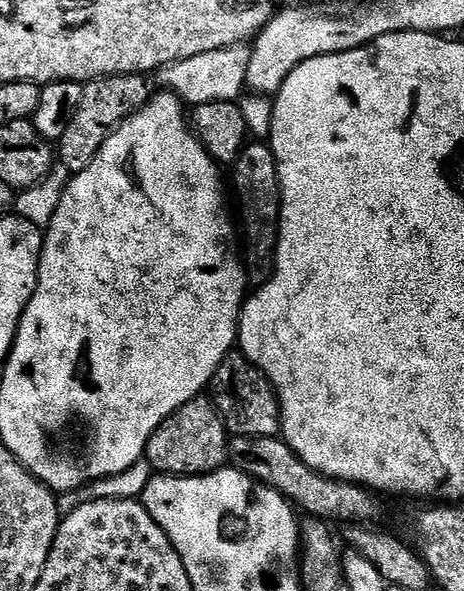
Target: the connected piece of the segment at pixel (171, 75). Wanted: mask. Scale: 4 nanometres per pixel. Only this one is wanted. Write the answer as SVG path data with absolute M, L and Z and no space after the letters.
M243 44L240 46L229 46L226 49L217 49L215 52L206 52L203 55L182 58L179 62L162 66L154 78L161 85L161 89L177 95L185 105L195 107L200 104L215 103L217 101L232 102L240 98L240 94L245 91L248 63L251 60L250 46Z

